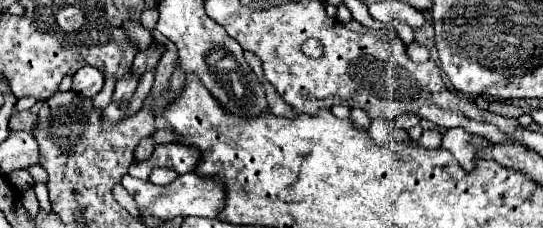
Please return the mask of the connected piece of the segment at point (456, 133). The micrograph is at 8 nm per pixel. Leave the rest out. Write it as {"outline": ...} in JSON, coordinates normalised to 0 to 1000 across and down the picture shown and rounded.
{"outline":[[[836,557],[825,566],[814,601],[814,654],[825,654],[847,715],[847,732],[855,750],[873,750],[877,741],[877,706],[880,706],[880,662],[902,645],[906,618],[899,618],[888,592],[873,592],[855,575],[851,557]]]}

